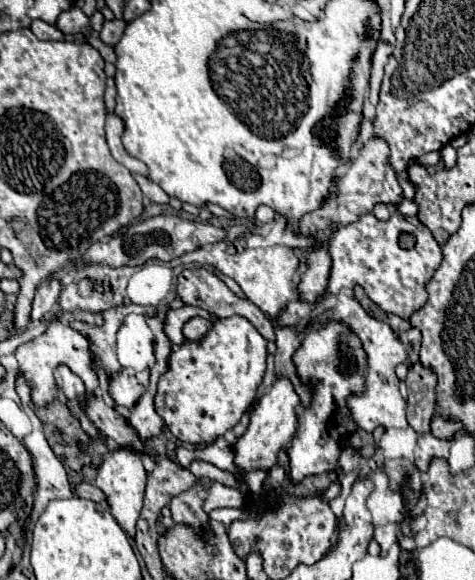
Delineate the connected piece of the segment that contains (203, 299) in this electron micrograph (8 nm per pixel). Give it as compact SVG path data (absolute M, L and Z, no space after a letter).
M185 269L185 271L179 275L179 279L177 279L177 293L179 293L179 297L181 297L187 305L203 307L205 311L209 311L209 313L213 313L213 315L217 315L217 317L231 317L233 313L235 313L235 315L243 315L243 317L247 317L247 319L257 327L257 331L259 331L267 341L275 341L275 329L273 329L271 321L263 315L263 311L261 311L259 307L255 307L253 303L249 303L247 299L235 297L235 295L229 291L229 287L227 287L219 277L215 277L213 273L209 273L209 271L205 271L205 269Z

